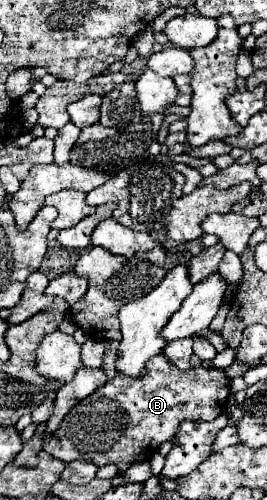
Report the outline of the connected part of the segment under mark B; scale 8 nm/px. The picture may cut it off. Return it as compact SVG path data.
M164 354L146 364L142 378L116 374L112 382L76 404L62 420L56 434L48 438L44 450L62 460L92 460L98 466L118 464L124 472L130 464L150 460L164 440L170 440L182 420L214 420L226 408L230 378L220 368L180 370Z

